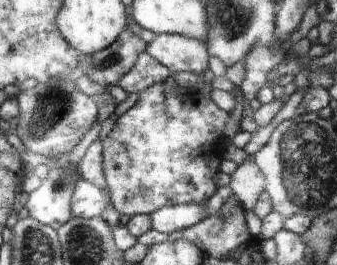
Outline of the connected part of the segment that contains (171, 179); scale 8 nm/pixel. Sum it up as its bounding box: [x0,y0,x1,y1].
[103,75,227,215]

